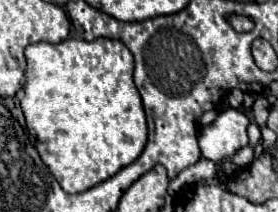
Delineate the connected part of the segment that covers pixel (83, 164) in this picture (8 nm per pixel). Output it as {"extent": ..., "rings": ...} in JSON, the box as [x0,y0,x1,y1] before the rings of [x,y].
{"extent":[21,38,147,194],"rings":[[[67,38],[59,44],[37,42],[25,48],[25,88],[21,108],[27,120],[27,130],[35,140],[41,160],[47,164],[55,180],[69,194],[87,190],[121,168],[133,164],[145,148],[147,124],[141,106],[141,96],[133,84],[133,56],[121,40],[95,38],[91,42]]]}

